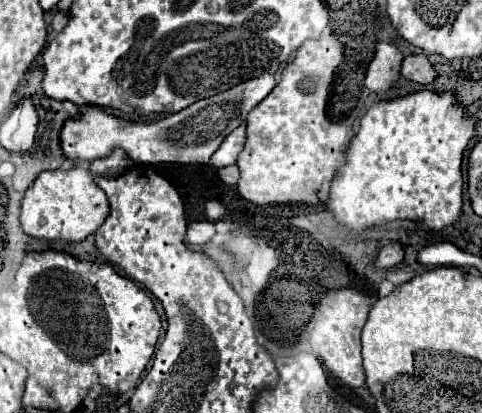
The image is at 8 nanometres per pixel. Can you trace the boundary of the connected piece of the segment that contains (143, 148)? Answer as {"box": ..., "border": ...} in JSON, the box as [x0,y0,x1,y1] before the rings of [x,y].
{"box":[61,72,275,164],"border":[[[263,72],[257,78],[233,86],[231,90],[199,100],[177,114],[141,124],[115,118],[107,114],[105,108],[85,106],[79,110],[79,120],[65,122],[61,148],[67,152],[65,156],[75,162],[91,162],[107,156],[113,148],[123,148],[135,162],[143,164],[209,164],[211,154],[219,148],[227,134],[247,120],[247,114],[275,88],[275,84],[275,76],[271,72]]]}

